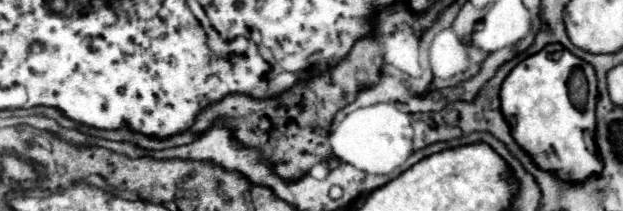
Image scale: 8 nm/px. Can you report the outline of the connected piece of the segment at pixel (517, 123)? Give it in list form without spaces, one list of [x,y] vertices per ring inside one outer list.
[[[548,44],[540,52],[524,58],[506,76],[500,86],[500,102],[514,140],[534,158],[536,164],[544,170],[556,172],[562,180],[582,182],[592,174],[600,174],[602,162],[594,148],[594,110],[578,108],[568,100],[568,78],[574,68],[582,68],[588,88],[596,90],[594,68],[588,62],[580,60],[560,44]]]

